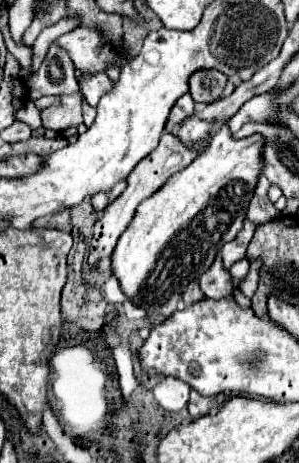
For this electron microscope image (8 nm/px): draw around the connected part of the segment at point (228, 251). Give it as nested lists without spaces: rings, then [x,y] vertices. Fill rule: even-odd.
[[[245,220],[245,222],[243,222],[243,228],[241,228],[239,234],[237,234],[237,238],[231,240],[231,242],[227,242],[227,244],[221,248],[221,256],[223,256],[225,268],[231,268],[233,262],[245,258],[245,252],[247,252],[247,246],[249,246],[251,238],[253,238],[255,228],[257,228],[257,224]]]

